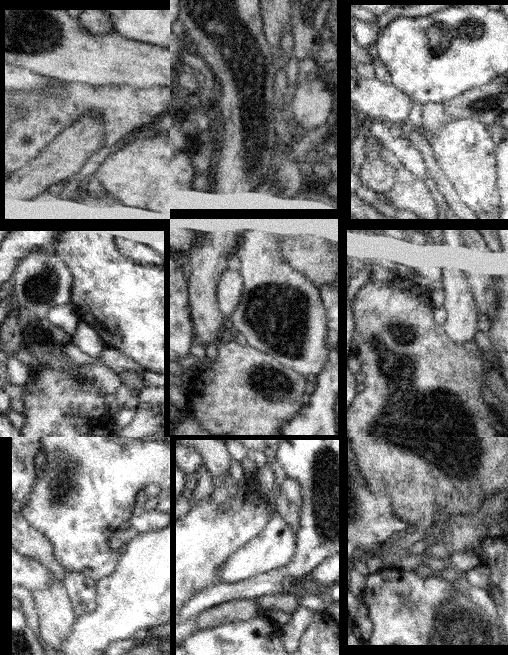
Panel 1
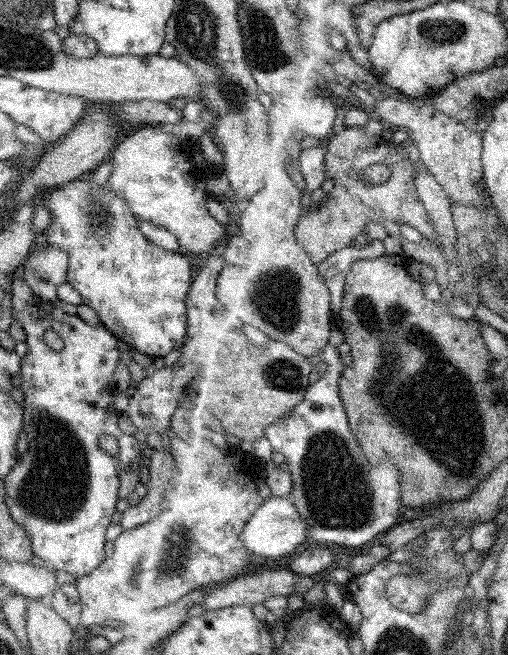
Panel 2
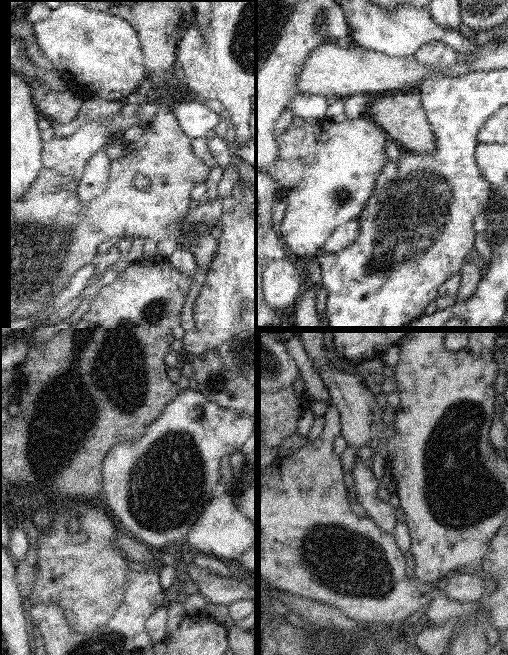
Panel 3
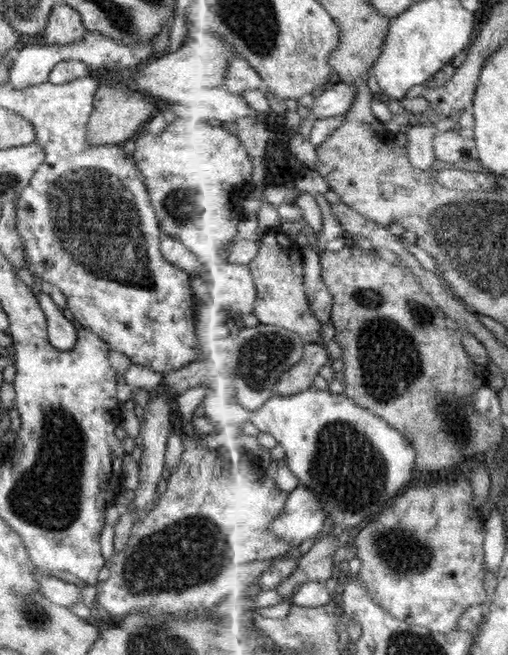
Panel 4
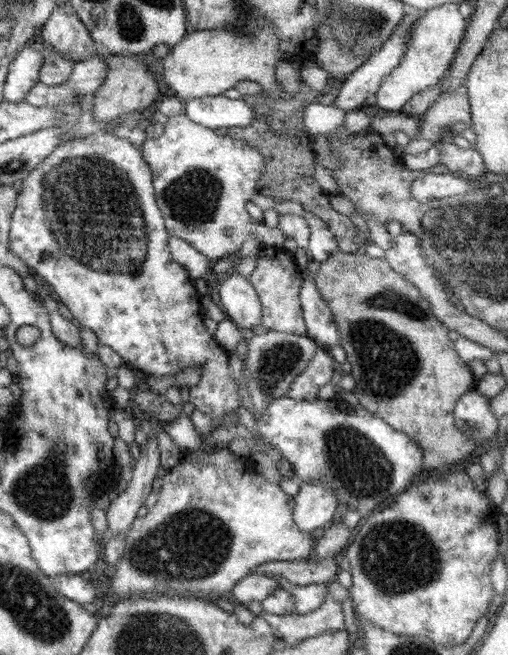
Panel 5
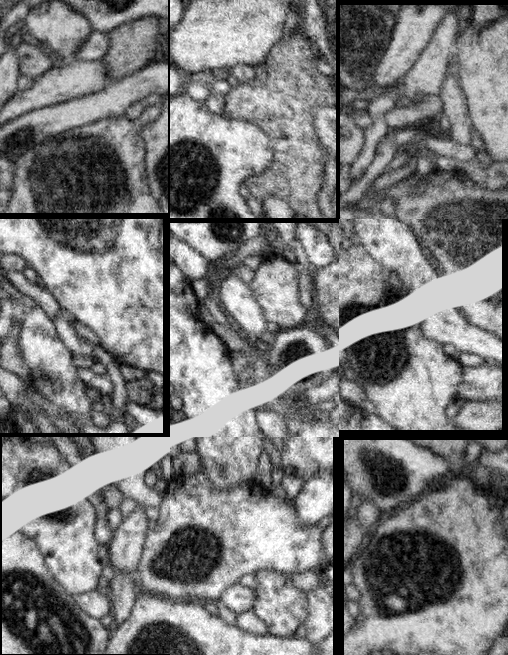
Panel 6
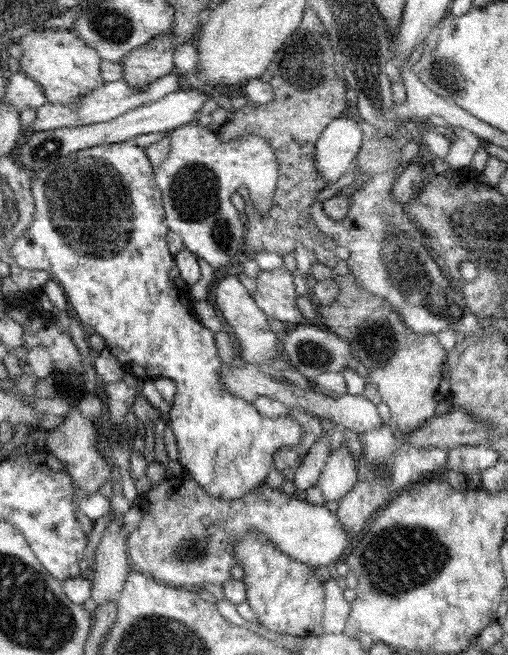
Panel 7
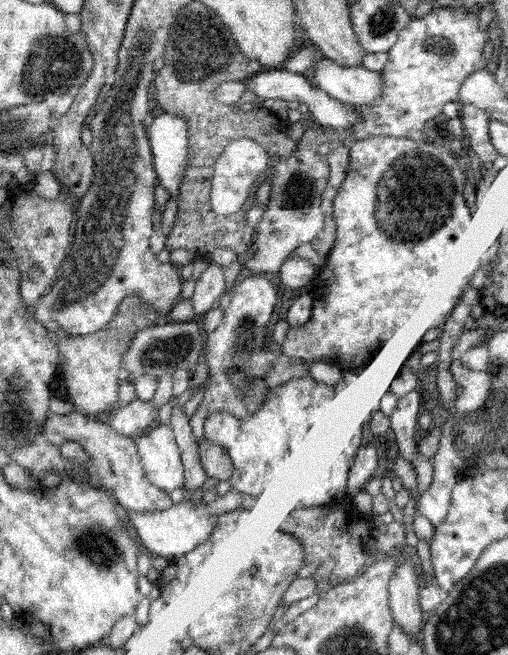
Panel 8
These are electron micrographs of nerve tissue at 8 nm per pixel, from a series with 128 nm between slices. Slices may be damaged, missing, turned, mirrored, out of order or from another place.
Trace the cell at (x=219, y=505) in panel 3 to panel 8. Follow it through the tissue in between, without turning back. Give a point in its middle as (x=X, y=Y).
(x=156, y=449)

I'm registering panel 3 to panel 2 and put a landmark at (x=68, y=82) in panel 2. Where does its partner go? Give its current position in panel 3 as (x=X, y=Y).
(x=442, y=75)

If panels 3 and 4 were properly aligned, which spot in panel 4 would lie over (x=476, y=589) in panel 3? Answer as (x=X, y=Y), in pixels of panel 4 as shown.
(x=38, y=590)

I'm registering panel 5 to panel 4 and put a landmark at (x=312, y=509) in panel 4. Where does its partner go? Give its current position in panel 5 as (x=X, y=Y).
(x=312, y=515)

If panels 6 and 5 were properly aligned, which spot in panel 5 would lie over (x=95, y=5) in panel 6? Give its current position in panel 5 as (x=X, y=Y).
(x=105, y=27)

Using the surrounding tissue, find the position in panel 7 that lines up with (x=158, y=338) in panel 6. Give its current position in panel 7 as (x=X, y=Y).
(x=167, y=345)

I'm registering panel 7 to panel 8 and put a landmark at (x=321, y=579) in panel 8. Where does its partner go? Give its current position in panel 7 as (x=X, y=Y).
(x=195, y=579)

